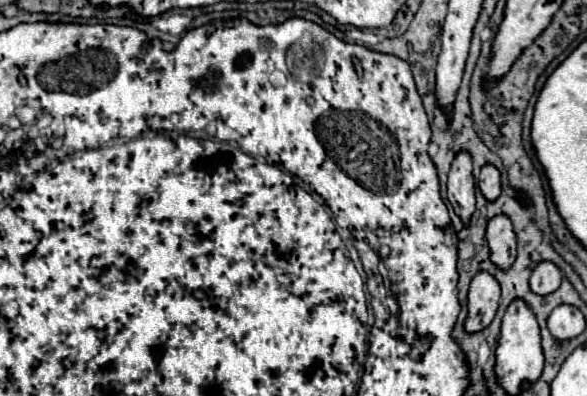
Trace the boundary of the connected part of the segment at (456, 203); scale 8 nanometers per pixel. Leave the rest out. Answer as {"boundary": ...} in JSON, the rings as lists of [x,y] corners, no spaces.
{"boundary":[[[459,151],[451,163],[451,173],[447,181],[447,199],[451,201],[455,213],[467,223],[475,211],[475,179],[473,179],[473,159],[469,151]]]}

